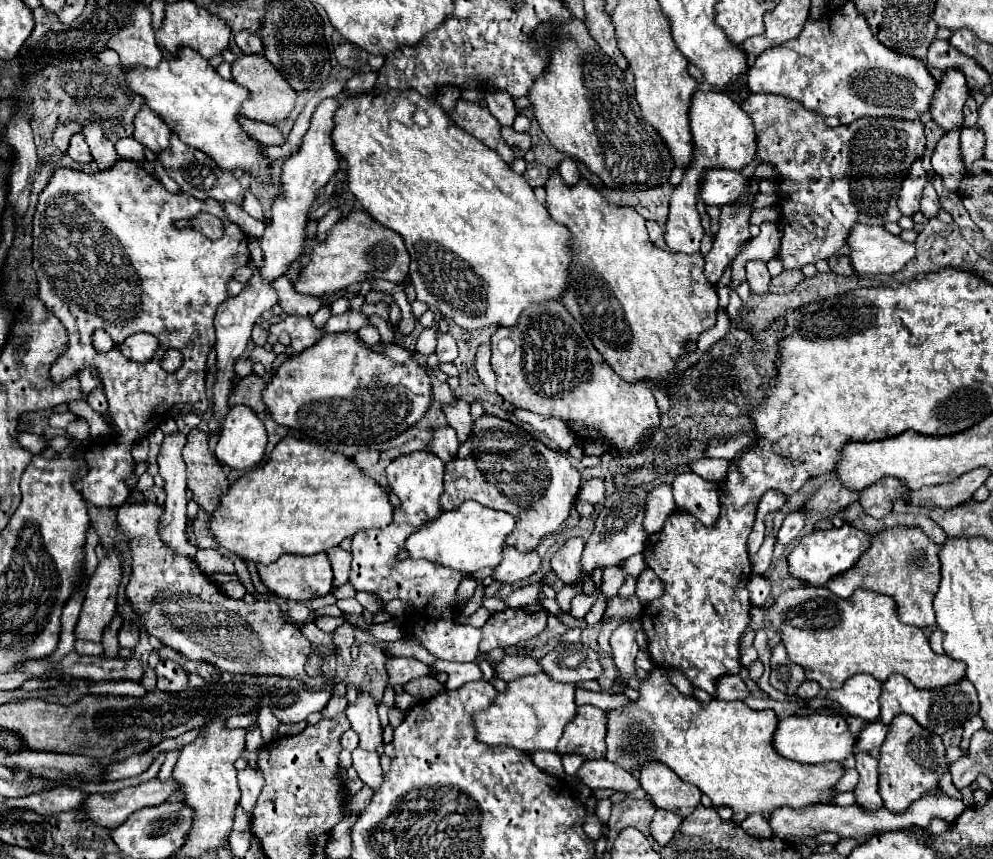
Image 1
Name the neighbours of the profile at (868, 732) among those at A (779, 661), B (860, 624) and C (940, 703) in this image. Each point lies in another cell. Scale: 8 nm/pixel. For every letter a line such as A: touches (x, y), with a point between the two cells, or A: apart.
A: apart
B: apart
C: touches (883, 722)

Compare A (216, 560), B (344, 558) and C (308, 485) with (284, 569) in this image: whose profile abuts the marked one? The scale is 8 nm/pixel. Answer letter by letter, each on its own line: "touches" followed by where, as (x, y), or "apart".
A: apart
B: touches (331, 568)
C: touches (293, 554)

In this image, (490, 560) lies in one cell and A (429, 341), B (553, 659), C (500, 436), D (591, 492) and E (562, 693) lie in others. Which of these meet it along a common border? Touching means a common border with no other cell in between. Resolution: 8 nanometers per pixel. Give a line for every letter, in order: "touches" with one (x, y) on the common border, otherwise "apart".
A: apart
B: apart
C: touches (492, 509)
D: apart
E: apart

